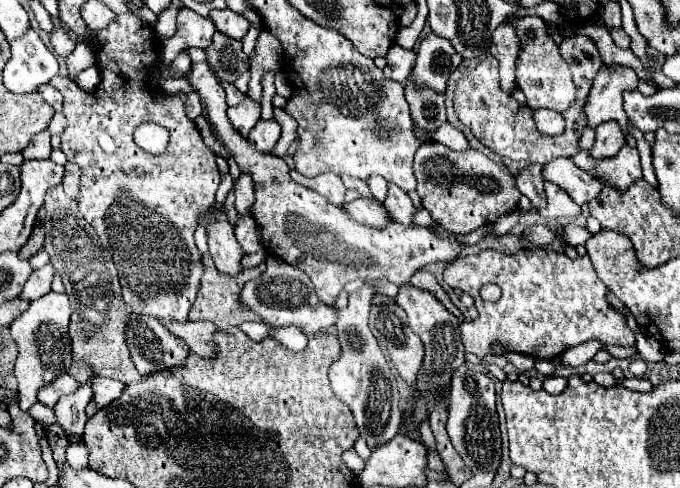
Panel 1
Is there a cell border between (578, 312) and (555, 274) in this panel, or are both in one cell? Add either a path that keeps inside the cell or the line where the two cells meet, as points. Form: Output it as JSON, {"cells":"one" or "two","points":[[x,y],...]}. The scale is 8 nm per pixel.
{"cells":"one","points":[[577,290]]}

